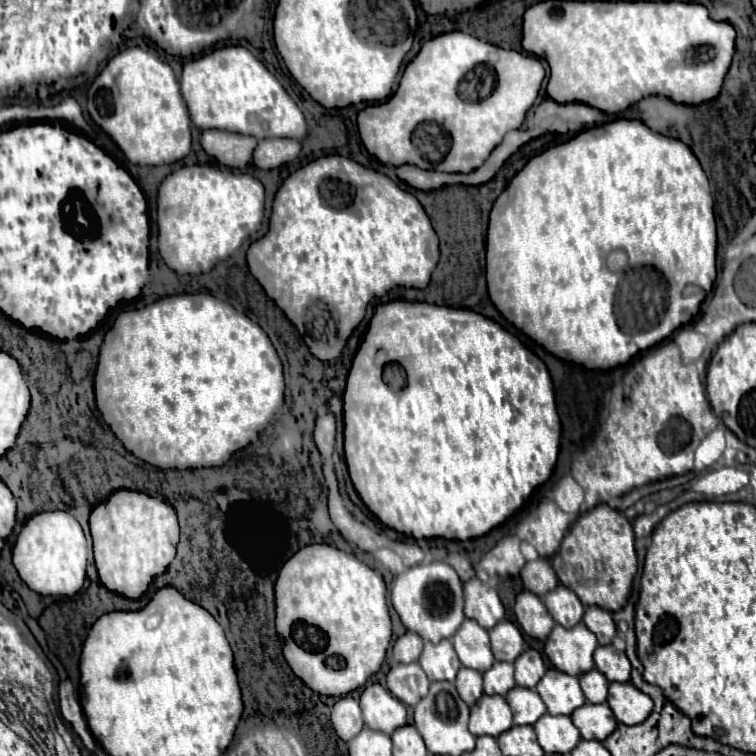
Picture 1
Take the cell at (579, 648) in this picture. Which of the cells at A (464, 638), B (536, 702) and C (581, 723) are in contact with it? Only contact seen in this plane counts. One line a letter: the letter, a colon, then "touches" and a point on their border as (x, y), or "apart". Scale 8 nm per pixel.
A: apart
B: apart
C: apart

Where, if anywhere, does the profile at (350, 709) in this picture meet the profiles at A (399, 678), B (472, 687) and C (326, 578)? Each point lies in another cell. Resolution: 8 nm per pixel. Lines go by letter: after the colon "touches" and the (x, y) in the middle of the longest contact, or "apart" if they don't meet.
A: apart
B: apart
C: touches (345, 694)

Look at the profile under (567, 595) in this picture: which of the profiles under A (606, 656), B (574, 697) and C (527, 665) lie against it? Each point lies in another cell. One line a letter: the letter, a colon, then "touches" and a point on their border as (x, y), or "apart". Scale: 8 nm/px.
A: apart
B: apart
C: apart

